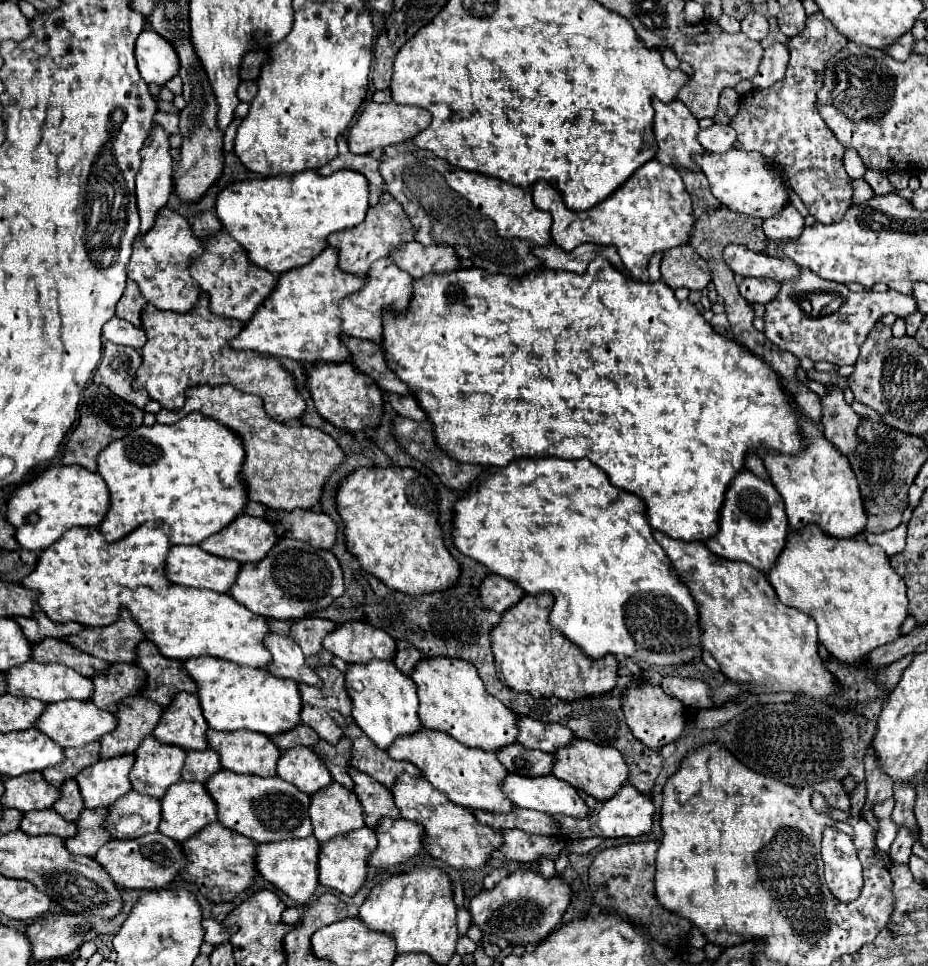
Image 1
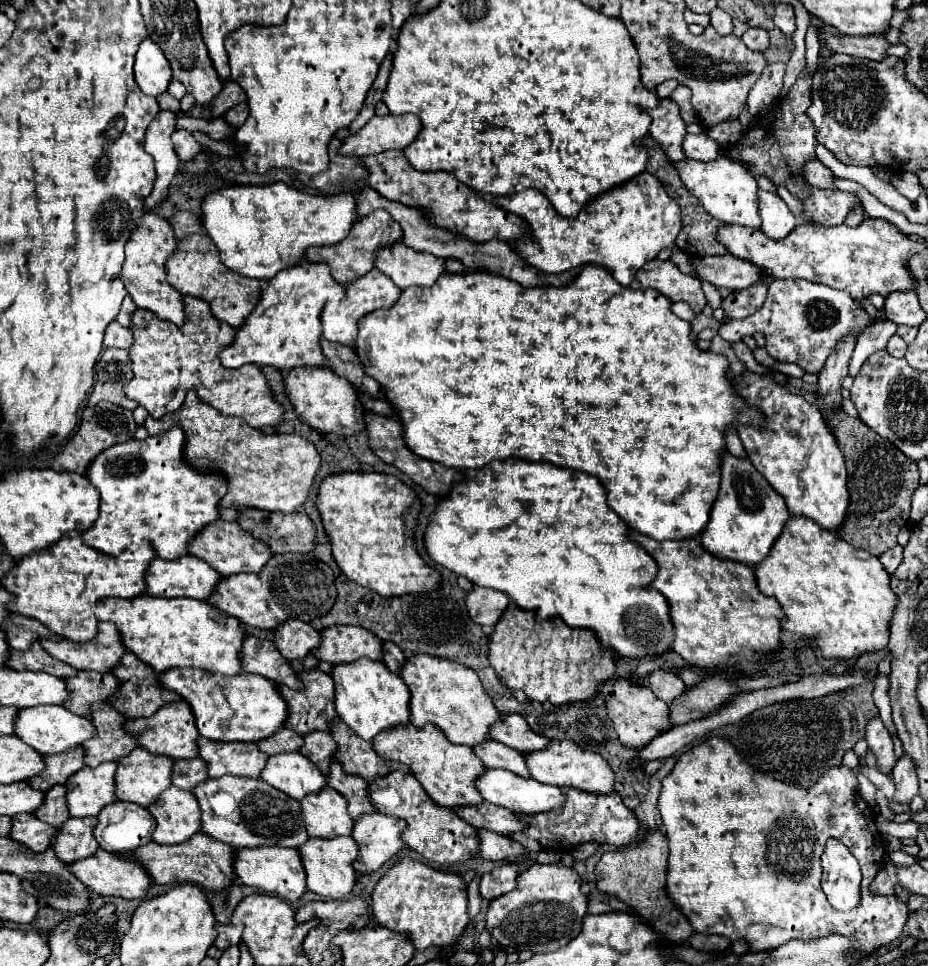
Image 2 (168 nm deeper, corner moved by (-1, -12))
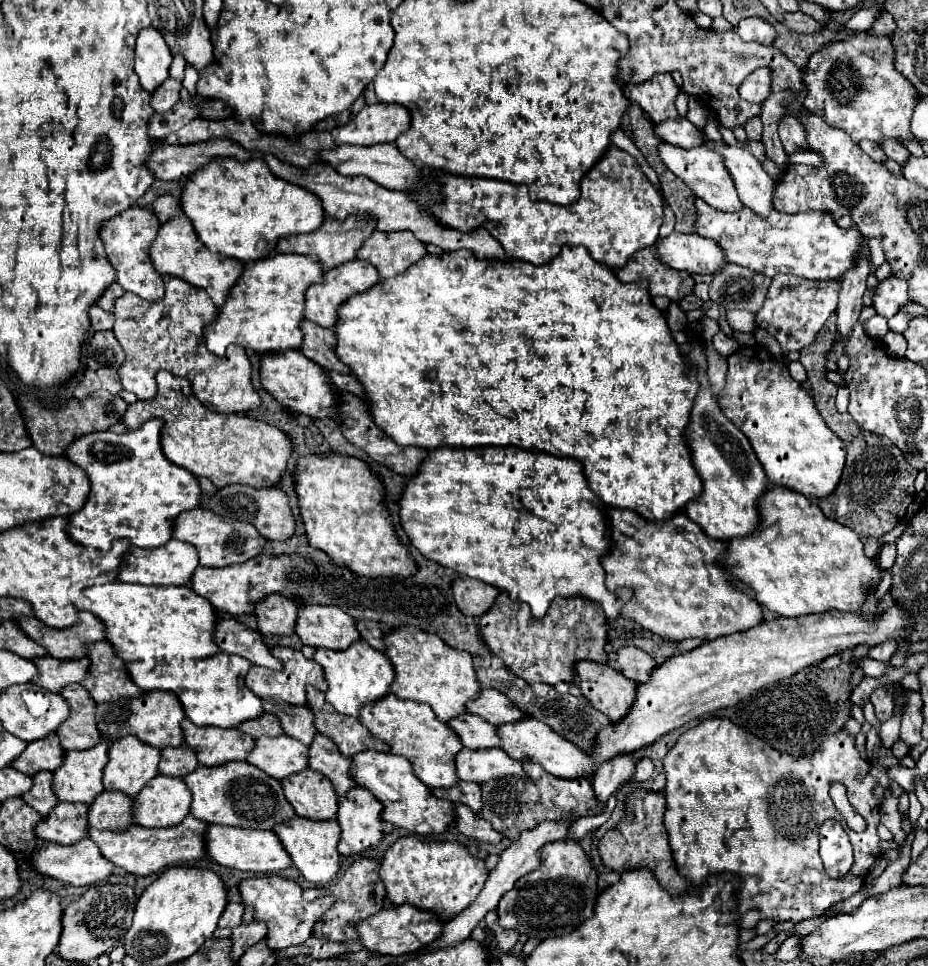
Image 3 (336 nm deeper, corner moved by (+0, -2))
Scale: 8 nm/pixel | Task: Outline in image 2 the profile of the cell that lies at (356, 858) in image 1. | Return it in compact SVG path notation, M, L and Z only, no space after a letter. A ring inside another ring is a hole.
M338 837L338 839L308 839L306 845L298 847L302 857L302 865L306 871L306 885L312 893L320 897L344 899L350 895L354 885L354 859L358 855L358 845L352 837Z

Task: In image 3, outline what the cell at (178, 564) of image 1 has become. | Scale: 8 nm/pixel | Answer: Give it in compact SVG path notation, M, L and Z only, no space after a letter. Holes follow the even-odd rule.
M173 539L169 541L169 545L161 545L157 549L131 547L121 567L119 581L141 583L141 585L189 585L197 567L199 567L197 549L193 549L193 545L189 543Z

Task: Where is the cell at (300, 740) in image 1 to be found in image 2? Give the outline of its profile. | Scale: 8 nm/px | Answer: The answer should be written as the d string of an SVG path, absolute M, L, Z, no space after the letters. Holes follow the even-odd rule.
M282 729L274 735L270 735L270 739L262 739L258 741L258 749L266 755L278 755L278 753L288 753L288 751L298 751L302 747L302 737L290 729Z

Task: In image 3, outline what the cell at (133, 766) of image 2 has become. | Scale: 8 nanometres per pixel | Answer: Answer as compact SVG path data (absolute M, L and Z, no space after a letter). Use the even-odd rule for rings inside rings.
M129 735L109 745L109 763L103 771L105 789L123 791L135 797L153 777L159 775L161 751Z

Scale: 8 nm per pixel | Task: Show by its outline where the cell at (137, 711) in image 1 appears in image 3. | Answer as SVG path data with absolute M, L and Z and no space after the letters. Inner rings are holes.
M81 683L77 685L67 685L61 695L65 701L69 701L71 707L71 717L57 729L57 735L61 737L61 745L69 749L91 749L99 741L111 741L107 735L103 735L97 729L97 719L95 719L95 701L87 689L83 689Z

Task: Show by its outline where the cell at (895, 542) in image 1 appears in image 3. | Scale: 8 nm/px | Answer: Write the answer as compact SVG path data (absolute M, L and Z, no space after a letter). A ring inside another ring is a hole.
M887 543L887 545L883 545L883 549L881 549L881 553L879 553L879 567L881 567L883 571L891 569L893 563L895 563L895 555L897 555L895 543Z

